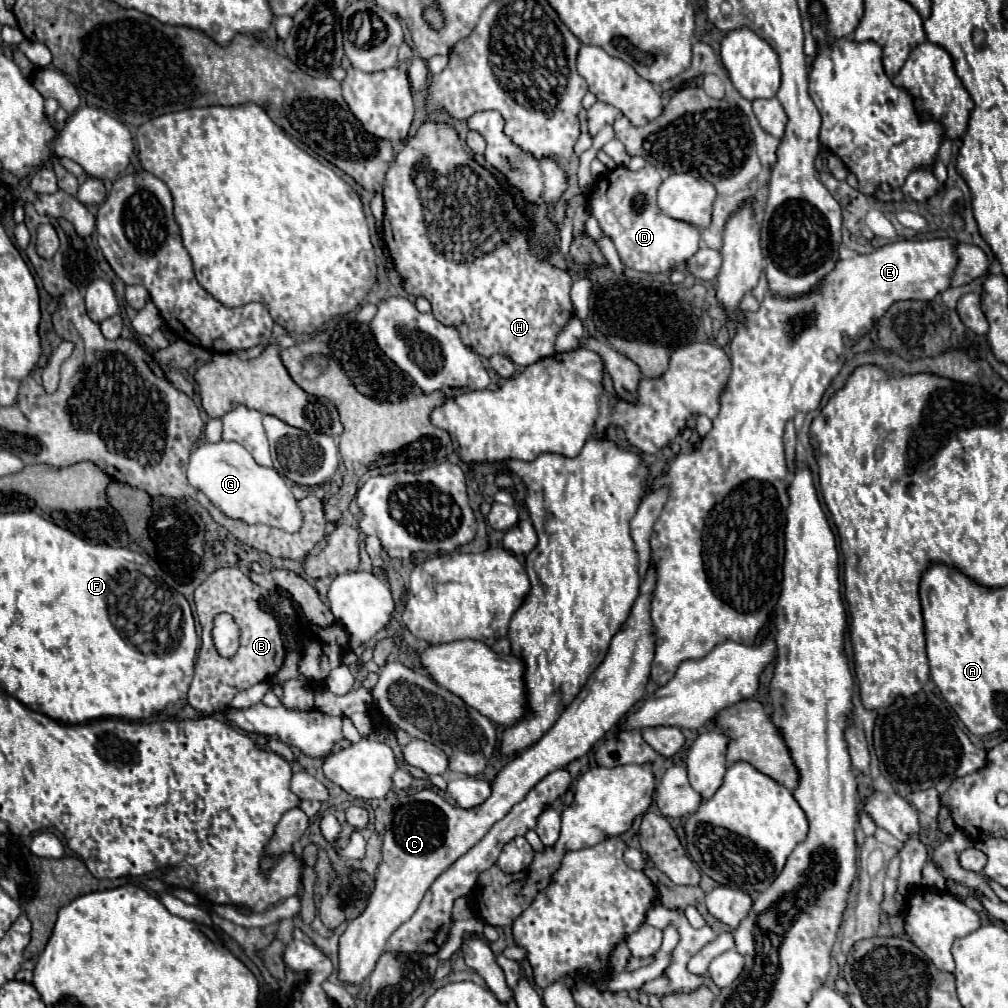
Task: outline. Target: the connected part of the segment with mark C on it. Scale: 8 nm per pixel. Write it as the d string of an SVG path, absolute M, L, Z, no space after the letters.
M650 558L648 572L640 582L640 594L634 600L628 620L620 632L614 634L610 650L602 664L592 672L586 686L572 700L572 704L560 714L556 724L530 748L512 758L498 770L490 782L492 794L476 808L464 810L448 804L434 790L422 790L400 802L388 816L382 862L376 870L376 888L370 896L366 910L348 922L346 932L338 942L338 980L344 984L364 984L372 974L376 960L386 948L394 930L404 924L418 908L424 892L432 886L432 880L448 870L464 852L468 852L484 834L502 820L514 804L522 802L526 794L550 772L566 768L574 760L582 758L598 740L602 740L626 712L644 698L644 690L650 678L650 664L654 658L654 628L650 620L650 600L656 586L656 566Z

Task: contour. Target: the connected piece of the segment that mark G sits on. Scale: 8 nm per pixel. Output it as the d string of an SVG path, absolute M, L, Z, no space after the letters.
M222 440L218 444L206 442L198 446L190 456L188 482L202 490L210 502L230 518L240 518L248 524L274 526L284 532L298 532L302 528L304 516L284 478L274 468L256 464L252 454L236 442Z

